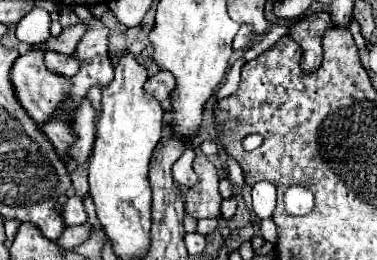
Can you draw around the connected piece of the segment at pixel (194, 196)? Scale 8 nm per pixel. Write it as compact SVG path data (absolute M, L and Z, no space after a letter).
M196 157L194 171L198 175L198 183L186 193L186 213L194 219L204 217L220 217L222 197L218 193L218 175L216 167L206 157Z

